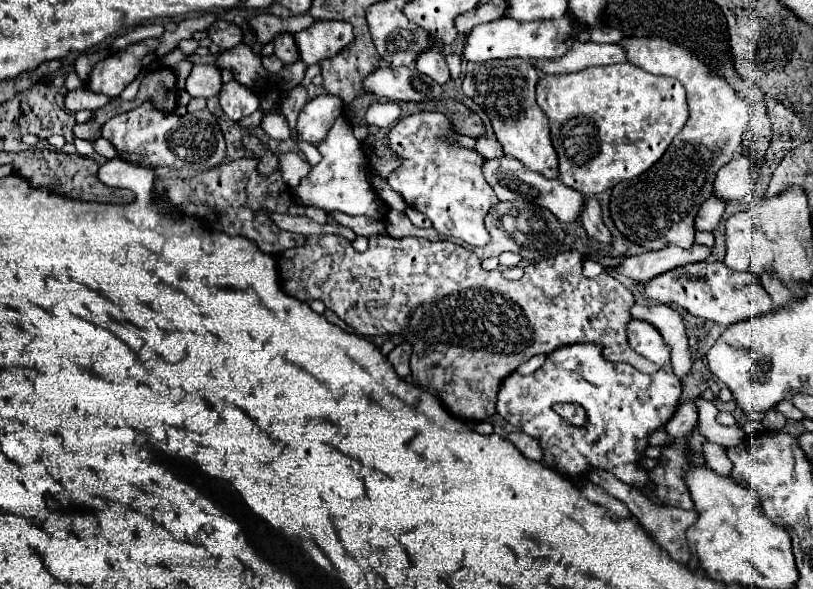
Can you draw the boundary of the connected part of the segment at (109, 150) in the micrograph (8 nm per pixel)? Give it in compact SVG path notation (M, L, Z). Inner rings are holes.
M100 137L94 141L94 149L98 155L102 155L102 157L106 157L106 159L114 159L114 157L116 157L114 147L112 147L110 142L103 137Z

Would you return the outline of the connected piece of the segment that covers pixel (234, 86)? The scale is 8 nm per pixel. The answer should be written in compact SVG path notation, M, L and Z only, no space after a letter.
M232 79L230 83L224 83L220 91L220 107L232 121L240 121L260 109L260 99L246 85Z

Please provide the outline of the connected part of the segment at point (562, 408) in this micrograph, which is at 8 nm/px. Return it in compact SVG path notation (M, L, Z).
M556 403L554 411L570 425L584 427L586 425L586 411L578 403Z

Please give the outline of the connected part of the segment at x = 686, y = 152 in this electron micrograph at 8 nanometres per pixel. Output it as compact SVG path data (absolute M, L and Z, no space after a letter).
M626 37L620 45L626 49L632 65L654 75L674 77L682 83L688 95L690 117L654 167L630 181L618 183L612 189L610 213L614 225L626 239L650 251L668 245L690 247L694 245L696 213L712 195L714 175L718 169L740 151L740 141L750 121L750 113L734 89L688 49L660 37Z

